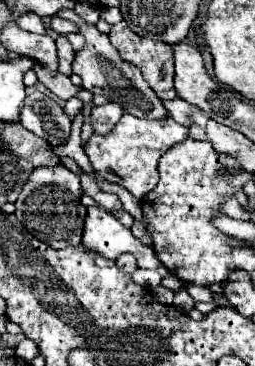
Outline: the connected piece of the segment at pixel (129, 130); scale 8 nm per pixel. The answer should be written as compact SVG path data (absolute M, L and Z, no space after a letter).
M125 113L121 121L113 127L105 137L91 135L85 143L85 153L93 165L93 169L111 183L125 187L133 197L143 199L159 181L157 161L159 157L173 145L185 141L189 137L189 127L177 123L173 117L165 119L139 119L135 115Z

